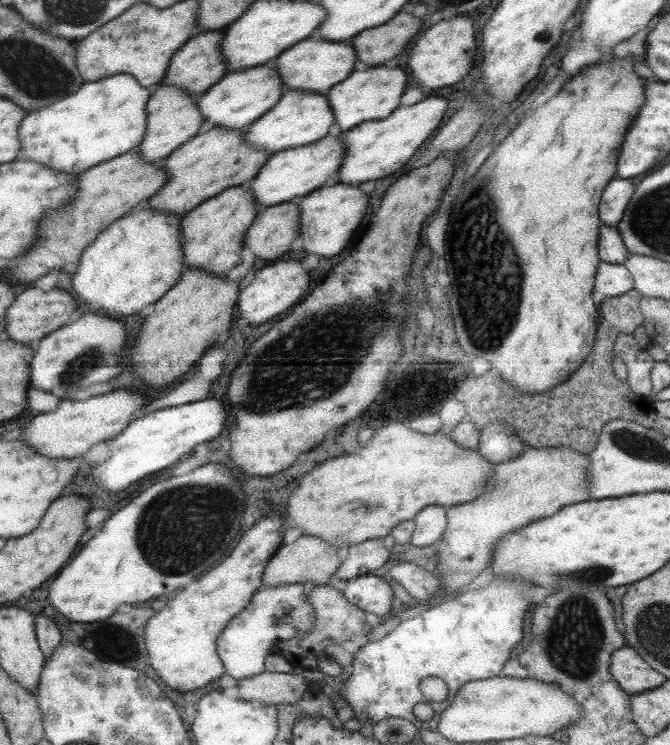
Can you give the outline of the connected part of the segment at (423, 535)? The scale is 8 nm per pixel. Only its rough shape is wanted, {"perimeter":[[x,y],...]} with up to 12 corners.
{"perimeter":[[428,505],[414,518],[411,545],[434,545],[447,527],[447,507]]}

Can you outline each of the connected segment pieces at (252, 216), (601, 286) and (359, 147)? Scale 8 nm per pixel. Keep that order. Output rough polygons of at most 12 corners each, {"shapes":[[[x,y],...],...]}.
{"shapes":[[[249,185],[181,219],[185,266],[214,274],[241,262],[260,209]],[[600,261],[593,292],[599,306],[634,289],[623,264]],[[446,98],[342,131],[339,181],[394,174],[442,122]]]}

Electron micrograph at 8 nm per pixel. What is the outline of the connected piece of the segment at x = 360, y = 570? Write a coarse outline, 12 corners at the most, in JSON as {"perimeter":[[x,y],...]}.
{"perimeter":[[383,538],[352,544],[334,577],[370,575],[390,551]]}

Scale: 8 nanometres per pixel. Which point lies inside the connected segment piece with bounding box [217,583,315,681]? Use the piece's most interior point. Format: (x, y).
(279, 613)

